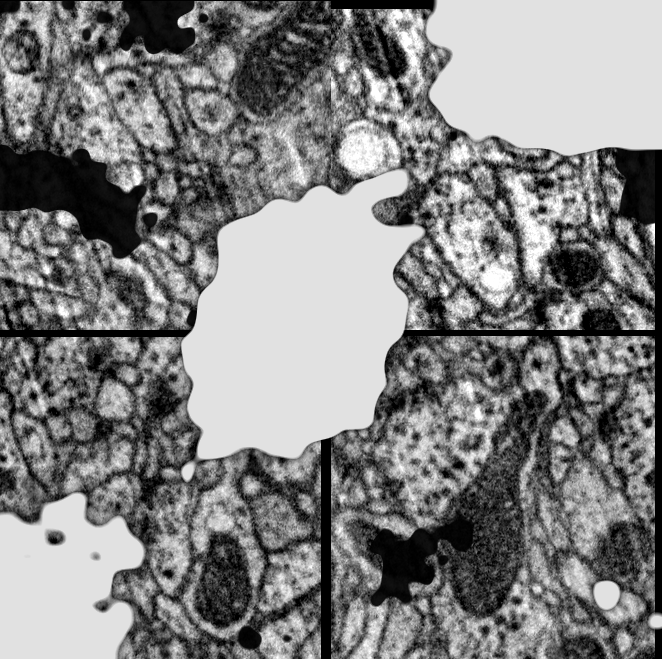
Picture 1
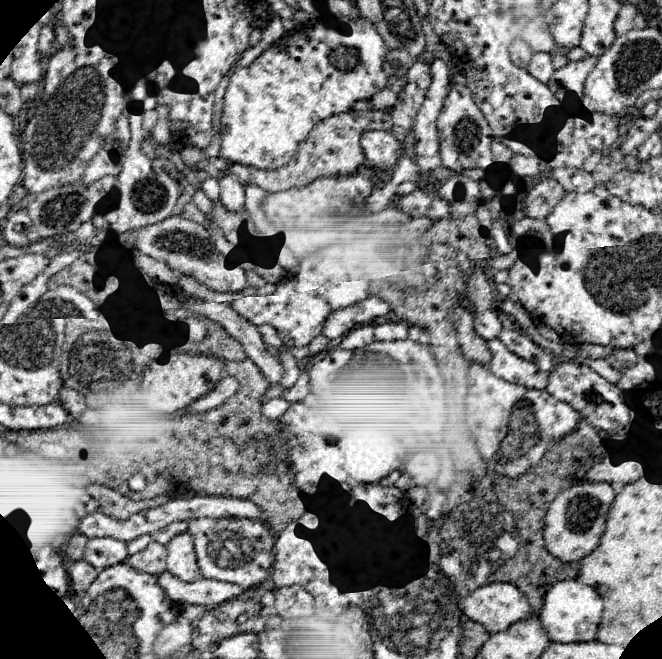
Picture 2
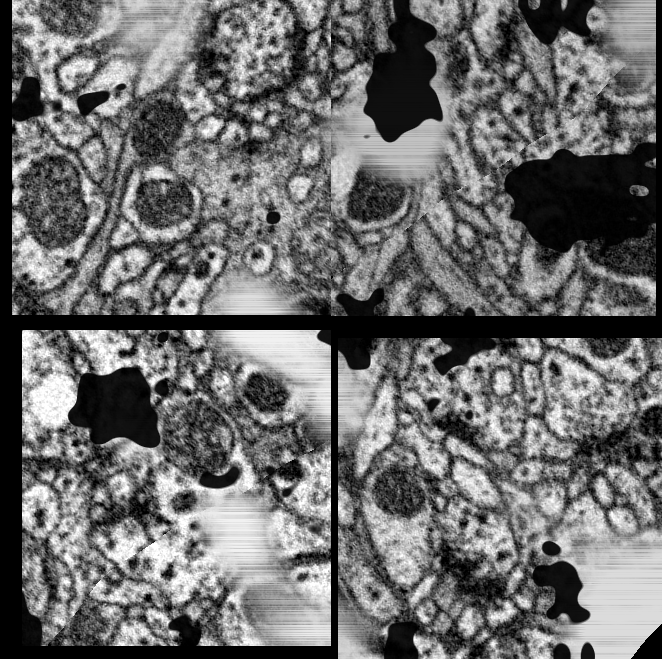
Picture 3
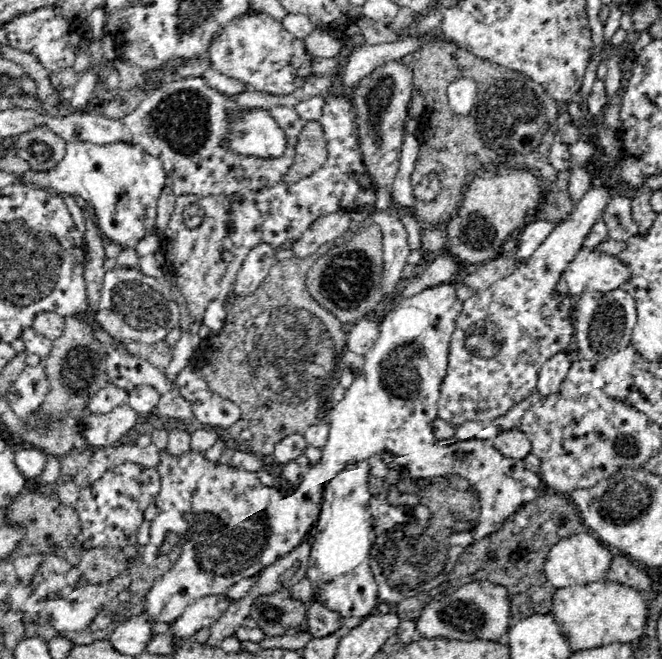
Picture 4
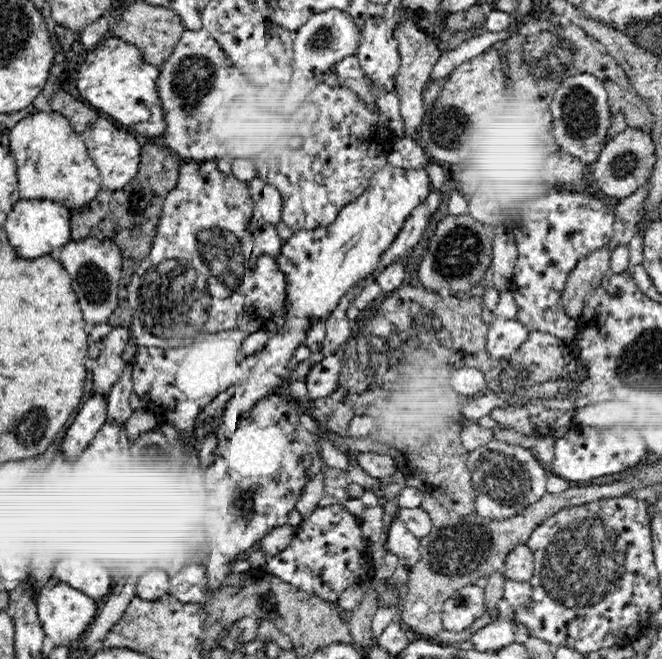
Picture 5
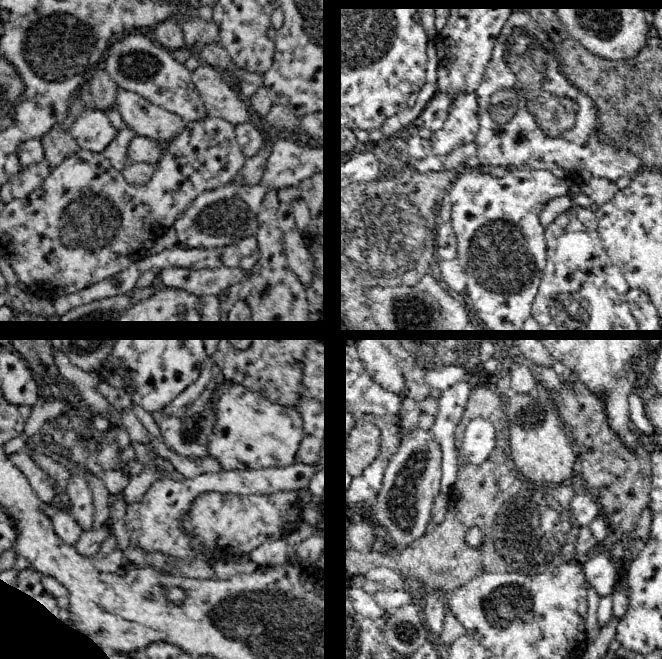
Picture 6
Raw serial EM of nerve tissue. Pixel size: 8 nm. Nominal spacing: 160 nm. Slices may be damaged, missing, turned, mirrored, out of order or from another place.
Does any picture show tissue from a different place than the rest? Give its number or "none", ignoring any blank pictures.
none

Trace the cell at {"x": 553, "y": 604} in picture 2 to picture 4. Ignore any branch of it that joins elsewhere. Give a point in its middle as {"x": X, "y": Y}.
{"x": 538, "y": 651}

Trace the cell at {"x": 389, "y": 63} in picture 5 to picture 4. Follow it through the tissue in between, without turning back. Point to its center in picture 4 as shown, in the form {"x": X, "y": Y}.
{"x": 589, "y": 271}

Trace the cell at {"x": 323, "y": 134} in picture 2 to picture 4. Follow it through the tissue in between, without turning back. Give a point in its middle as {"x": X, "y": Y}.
{"x": 204, "y": 261}

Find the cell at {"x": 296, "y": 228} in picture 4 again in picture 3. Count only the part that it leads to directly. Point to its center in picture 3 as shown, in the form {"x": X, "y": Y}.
{"x": 639, "y": 283}

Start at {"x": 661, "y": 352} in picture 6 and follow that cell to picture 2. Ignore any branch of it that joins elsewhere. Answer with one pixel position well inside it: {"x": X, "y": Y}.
{"x": 236, "y": 550}

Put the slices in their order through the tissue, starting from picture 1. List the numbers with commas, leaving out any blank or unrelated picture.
1, 3, 5, 4, 6, 2

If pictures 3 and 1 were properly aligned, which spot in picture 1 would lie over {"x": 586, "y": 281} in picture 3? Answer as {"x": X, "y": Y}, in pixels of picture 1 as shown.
{"x": 432, "y": 515}

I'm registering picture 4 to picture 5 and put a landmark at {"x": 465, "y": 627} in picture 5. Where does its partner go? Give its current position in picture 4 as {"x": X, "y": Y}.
{"x": 5, "y": 390}

